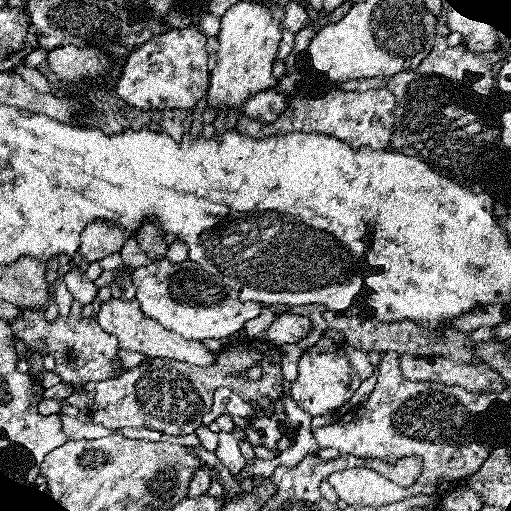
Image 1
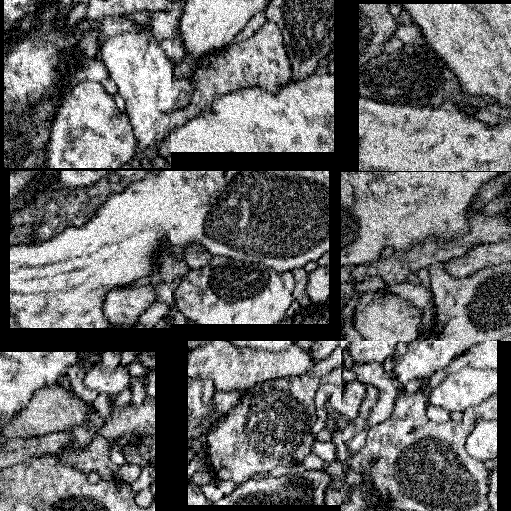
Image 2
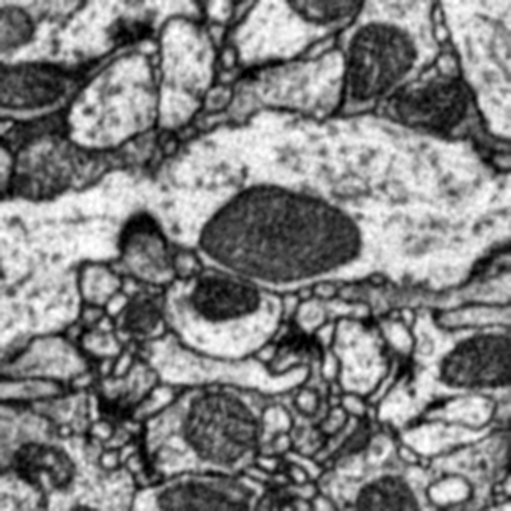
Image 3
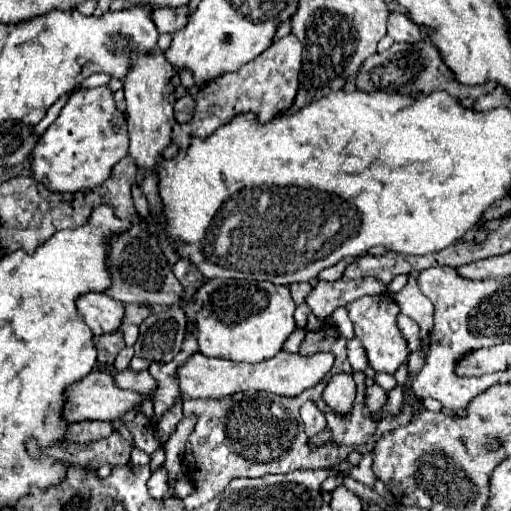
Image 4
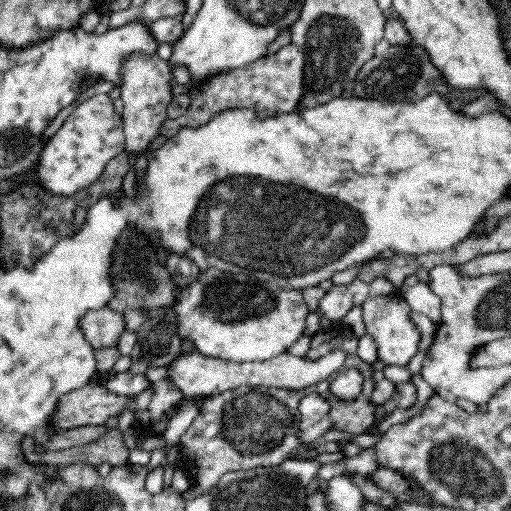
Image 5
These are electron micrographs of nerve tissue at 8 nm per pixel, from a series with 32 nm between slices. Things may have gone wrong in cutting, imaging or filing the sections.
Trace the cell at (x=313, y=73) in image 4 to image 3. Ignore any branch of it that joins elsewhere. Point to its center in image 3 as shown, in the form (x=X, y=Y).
(x=391, y=42)

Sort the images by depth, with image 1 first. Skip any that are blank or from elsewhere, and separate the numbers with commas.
1, 2, 3, 5, 4

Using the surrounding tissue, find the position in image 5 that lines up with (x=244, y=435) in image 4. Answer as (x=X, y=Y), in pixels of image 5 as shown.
(x=240, y=427)

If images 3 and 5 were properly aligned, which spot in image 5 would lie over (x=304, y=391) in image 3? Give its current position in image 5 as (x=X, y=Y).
(x=342, y=374)

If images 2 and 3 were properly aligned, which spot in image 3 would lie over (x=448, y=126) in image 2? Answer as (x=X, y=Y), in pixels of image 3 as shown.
(x=458, y=164)

